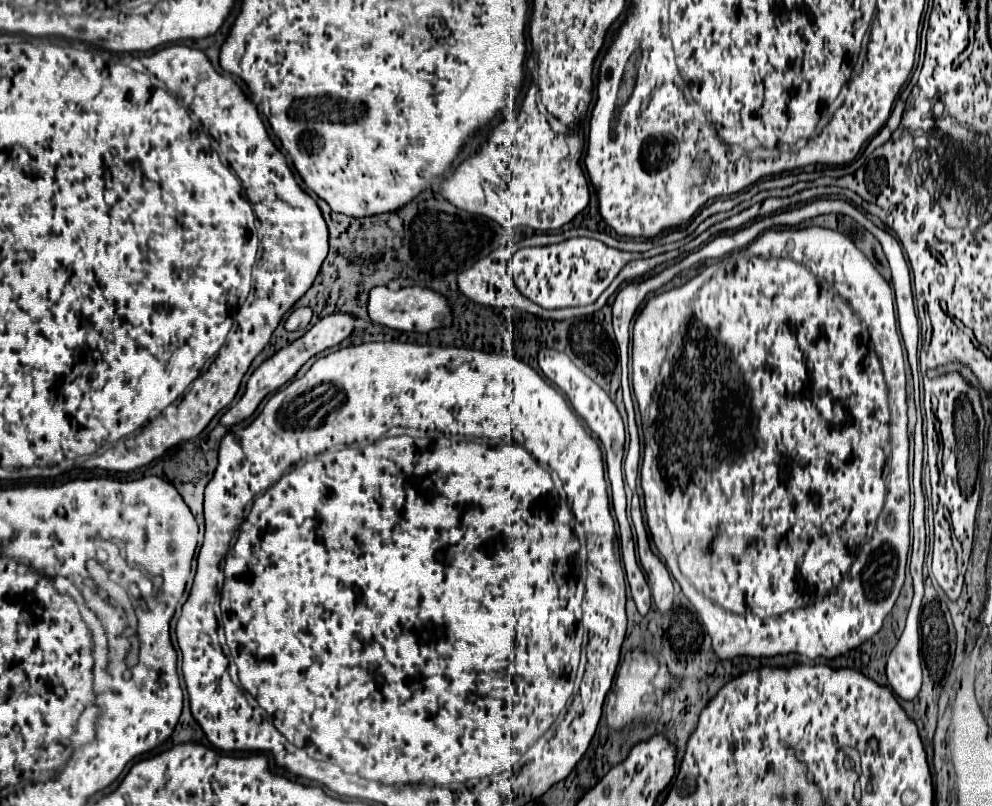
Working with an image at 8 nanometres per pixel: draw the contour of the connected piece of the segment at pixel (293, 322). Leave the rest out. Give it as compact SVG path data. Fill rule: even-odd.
M298 308L298 310L294 310L294 312L288 316L284 328L286 328L288 332L306 330L308 324L310 324L310 320L312 320L312 310L310 310L310 308Z

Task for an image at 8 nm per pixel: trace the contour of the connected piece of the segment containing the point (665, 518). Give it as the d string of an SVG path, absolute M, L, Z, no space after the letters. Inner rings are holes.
M808 226L808 228L766 230L754 240L752 247L750 246L751 244L740 252L734 252L718 260L716 264L718 272L714 272L712 266L703 267L700 274L688 280L684 286L650 296L646 306L636 316L634 350L632 350L632 388L636 392L636 400L638 400L640 414L642 414L644 456L640 466L640 484L644 492L644 516L646 516L650 536L658 548L660 557L664 558L670 574L680 585L698 622L704 631L710 634L712 650L718 660L732 660L736 656L772 658L772 656L784 656L784 654L802 654L810 660L824 656L832 660L840 654L846 654L858 648L860 644L870 640L876 632L880 632L884 618L892 612L894 602L905 582L910 550L911 500L910 496L900 496L900 494L910 490L908 406L903 345L896 327L894 293L890 284L882 278L882 274L872 266L872 262L856 248L854 240L830 228ZM882 368L888 370L890 404L888 404L888 386L886 386ZM848 570L850 570L850 576L842 580ZM750 614L760 620L746 620ZM784 614L786 614L786 618L782 620L784 624L764 624L768 618L780 618Z

